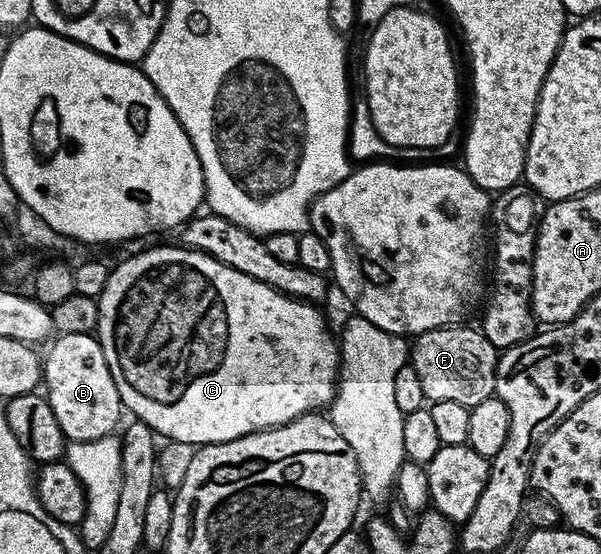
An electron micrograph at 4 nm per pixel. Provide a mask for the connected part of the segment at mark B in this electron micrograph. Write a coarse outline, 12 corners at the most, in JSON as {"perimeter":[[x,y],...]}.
{"perimeter":[[59,334],[45,397],[68,443],[114,435],[125,411],[98,337]]}

